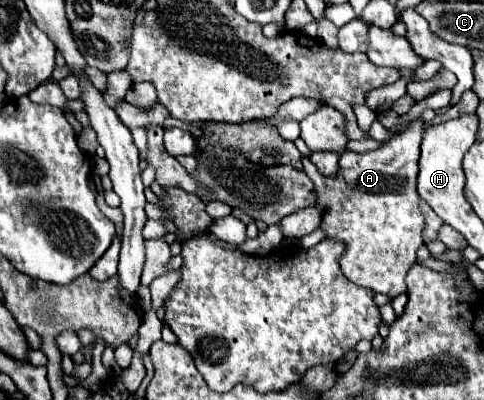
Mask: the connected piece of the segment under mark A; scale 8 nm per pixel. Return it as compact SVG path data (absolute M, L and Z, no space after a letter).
M415 120L405 132L395 134L377 150L343 152L337 176L323 176L309 158L303 158L305 174L315 184L317 206L325 210L319 228L325 232L325 238L345 244L341 256L345 278L389 298L407 292L405 276L417 262L417 250L423 246L421 232L425 218L417 194L421 140L423 122Z

